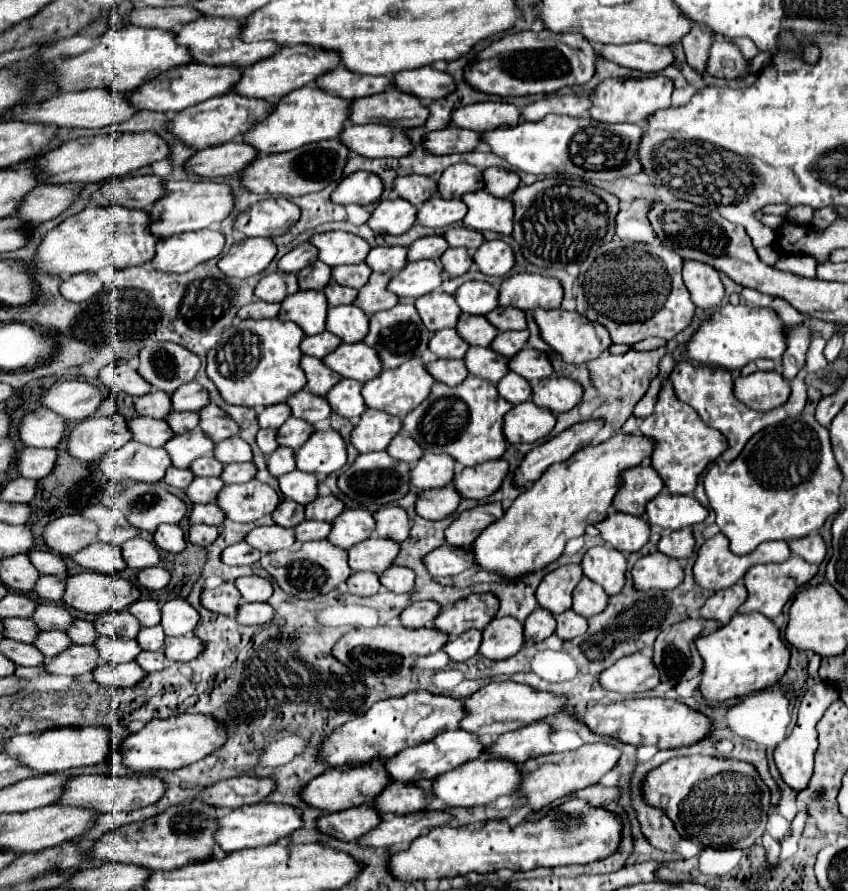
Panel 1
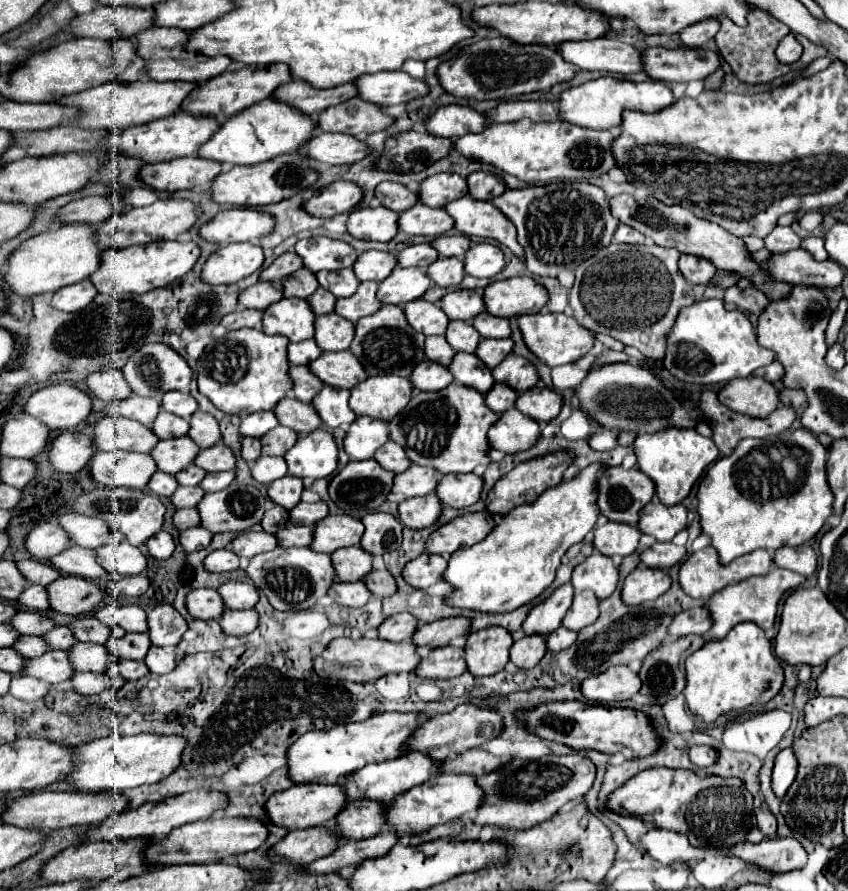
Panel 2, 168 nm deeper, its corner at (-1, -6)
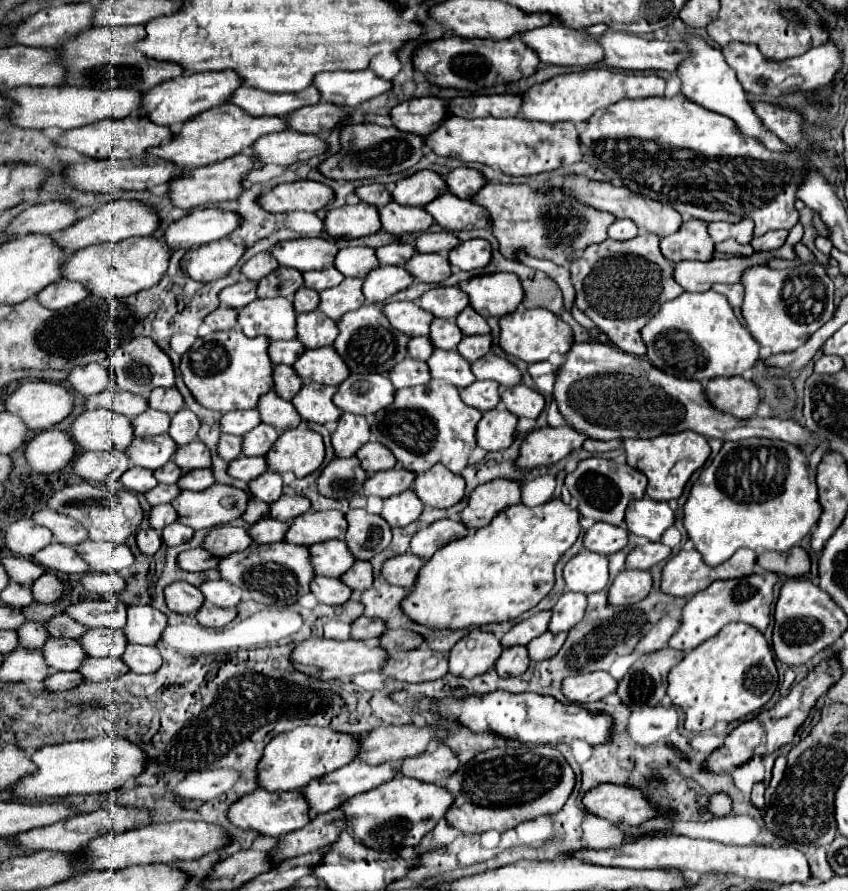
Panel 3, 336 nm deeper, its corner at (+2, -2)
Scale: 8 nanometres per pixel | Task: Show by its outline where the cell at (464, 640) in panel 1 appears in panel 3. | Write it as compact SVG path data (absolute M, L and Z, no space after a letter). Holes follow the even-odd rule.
M419 647L411 651L395 651L389 655L387 663L381 669L391 679L421 683L435 681L447 675L447 655L435 649Z

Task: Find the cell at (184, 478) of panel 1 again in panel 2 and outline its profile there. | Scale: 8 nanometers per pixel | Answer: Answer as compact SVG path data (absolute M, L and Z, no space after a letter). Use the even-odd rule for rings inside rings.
M156 471L156 473L152 475L152 479L148 481L146 487L148 487L150 493L154 493L154 495L158 495L158 497L170 497L172 491L178 489L178 483L176 483L176 479L174 479L172 475L162 473L162 471Z

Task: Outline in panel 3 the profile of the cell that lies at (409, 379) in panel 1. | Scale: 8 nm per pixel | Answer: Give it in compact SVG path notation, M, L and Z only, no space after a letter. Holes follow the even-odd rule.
M351 373L345 379L345 383L337 387L333 401L343 411L349 411L355 415L375 415L377 411L393 403L393 395L395 395L395 387L393 383L389 383L387 375Z

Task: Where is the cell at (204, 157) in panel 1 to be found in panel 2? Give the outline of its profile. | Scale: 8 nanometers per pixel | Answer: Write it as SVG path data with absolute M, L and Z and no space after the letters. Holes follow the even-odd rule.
M178 157L162 163L146 163L138 179L156 191L180 191L210 183L220 173L220 163L204 163L196 157Z

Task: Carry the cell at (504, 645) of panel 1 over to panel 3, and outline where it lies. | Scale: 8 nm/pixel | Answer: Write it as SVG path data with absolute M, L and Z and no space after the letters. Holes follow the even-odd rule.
M473 629L449 651L449 671L465 679L483 675L493 669L501 651L501 641L493 633Z

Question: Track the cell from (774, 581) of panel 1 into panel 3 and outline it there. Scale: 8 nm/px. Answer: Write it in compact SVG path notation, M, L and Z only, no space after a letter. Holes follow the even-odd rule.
M759 571L741 579L723 579L723 581L711 583L705 591L699 591L697 595L693 595L683 607L681 627L671 637L669 647L691 651L697 645L705 643L707 639L715 637L731 621L743 621L757 627L759 631L765 631L771 619L769 615L771 615L771 603L773 603L773 587L777 581L779 581L777 573Z

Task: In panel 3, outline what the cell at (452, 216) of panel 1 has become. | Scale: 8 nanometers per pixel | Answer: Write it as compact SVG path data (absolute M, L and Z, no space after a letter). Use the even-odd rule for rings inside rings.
M395 201L381 207L379 215L381 215L381 229L391 235L421 233L433 225L433 217L425 209L397 205Z

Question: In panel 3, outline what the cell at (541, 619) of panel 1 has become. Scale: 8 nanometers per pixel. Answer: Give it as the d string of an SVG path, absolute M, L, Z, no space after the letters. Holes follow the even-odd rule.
M523 645L503 649L501 657L495 663L495 669L501 677L521 675L521 673L525 673L527 667L529 667L529 653L527 653L527 647L523 647Z

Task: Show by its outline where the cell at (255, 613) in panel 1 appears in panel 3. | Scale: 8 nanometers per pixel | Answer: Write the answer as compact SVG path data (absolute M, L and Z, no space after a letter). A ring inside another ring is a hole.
M201 607L201 611L197 611L197 621L203 627L211 627L211 629L221 629L225 625L229 625L235 617L237 617L237 609L221 609L221 607Z

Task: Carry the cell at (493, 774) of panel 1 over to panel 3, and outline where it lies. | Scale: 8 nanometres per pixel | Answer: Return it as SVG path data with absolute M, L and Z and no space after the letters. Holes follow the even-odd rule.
M397 777L365 795L355 795L343 805L345 817L351 823L351 833L367 847L383 851L401 851L415 847L449 811L453 795L445 791L445 785L421 783L409 777Z

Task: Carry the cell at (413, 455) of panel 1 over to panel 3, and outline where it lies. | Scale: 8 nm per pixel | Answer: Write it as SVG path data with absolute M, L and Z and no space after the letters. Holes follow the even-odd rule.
M365 443L357 451L357 457L361 459L361 467L367 473L393 469L397 465L397 459L393 459L393 453L387 447L381 447L381 443Z

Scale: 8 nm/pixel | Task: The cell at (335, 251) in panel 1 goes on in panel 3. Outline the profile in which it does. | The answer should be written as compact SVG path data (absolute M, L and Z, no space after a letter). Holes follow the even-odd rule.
M301 237L281 241L271 249L271 255L287 267L295 267L301 273L311 269L325 269L335 263L339 247L335 241L323 237Z

